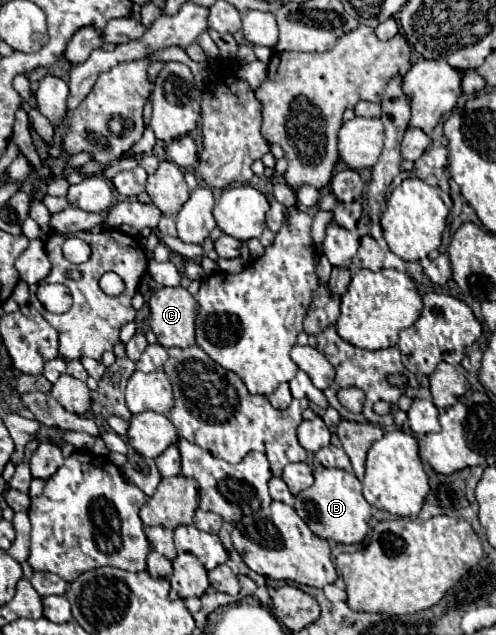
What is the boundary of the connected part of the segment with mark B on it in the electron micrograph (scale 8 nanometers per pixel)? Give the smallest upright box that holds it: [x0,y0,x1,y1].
[294,468,372,544]

